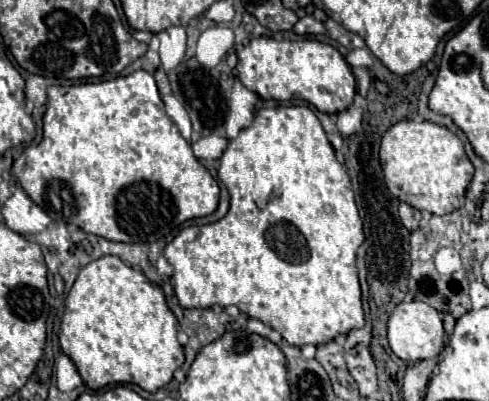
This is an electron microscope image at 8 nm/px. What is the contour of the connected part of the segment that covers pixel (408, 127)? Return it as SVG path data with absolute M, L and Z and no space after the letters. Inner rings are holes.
M427 120L395 122L383 134L379 158L387 188L401 202L431 214L449 214L463 206L473 166L465 156L461 140L445 126L437 126Z

